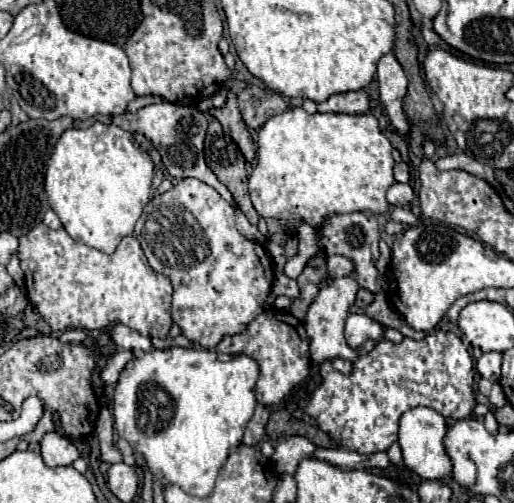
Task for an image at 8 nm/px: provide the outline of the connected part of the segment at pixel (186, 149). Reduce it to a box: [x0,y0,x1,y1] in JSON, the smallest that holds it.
[114,103,234,205]

